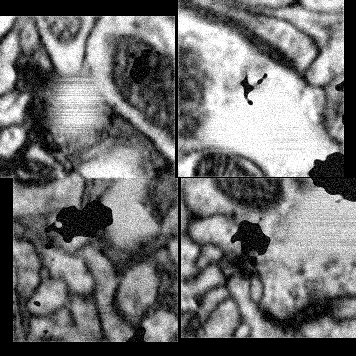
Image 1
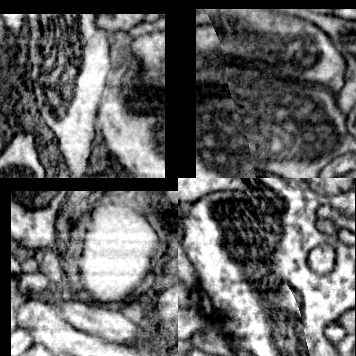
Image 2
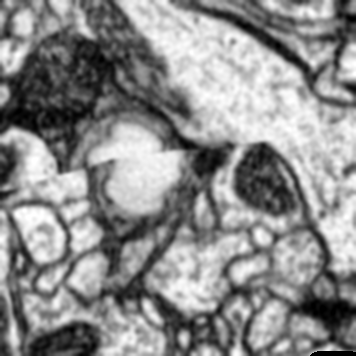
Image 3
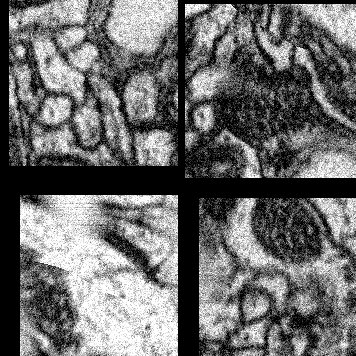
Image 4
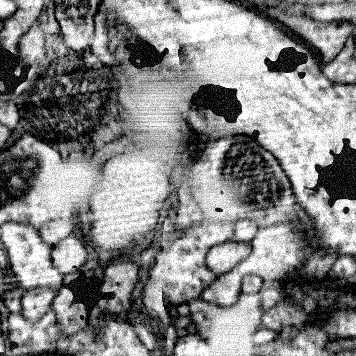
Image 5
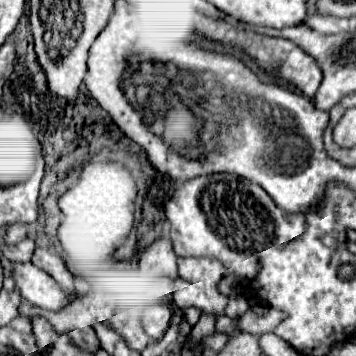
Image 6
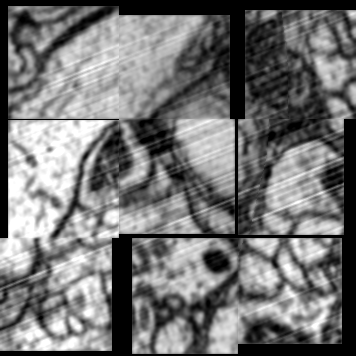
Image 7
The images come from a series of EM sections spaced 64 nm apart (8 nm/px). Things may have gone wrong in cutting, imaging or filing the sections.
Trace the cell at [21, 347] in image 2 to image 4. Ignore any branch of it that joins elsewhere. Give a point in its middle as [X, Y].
[55, 110]

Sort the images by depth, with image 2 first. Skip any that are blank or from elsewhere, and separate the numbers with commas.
2, 6, 1, 4, 5, 3, 7

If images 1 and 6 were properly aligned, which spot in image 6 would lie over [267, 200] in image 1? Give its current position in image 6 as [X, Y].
[260, 238]

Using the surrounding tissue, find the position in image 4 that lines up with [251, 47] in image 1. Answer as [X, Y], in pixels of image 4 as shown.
[101, 249]

